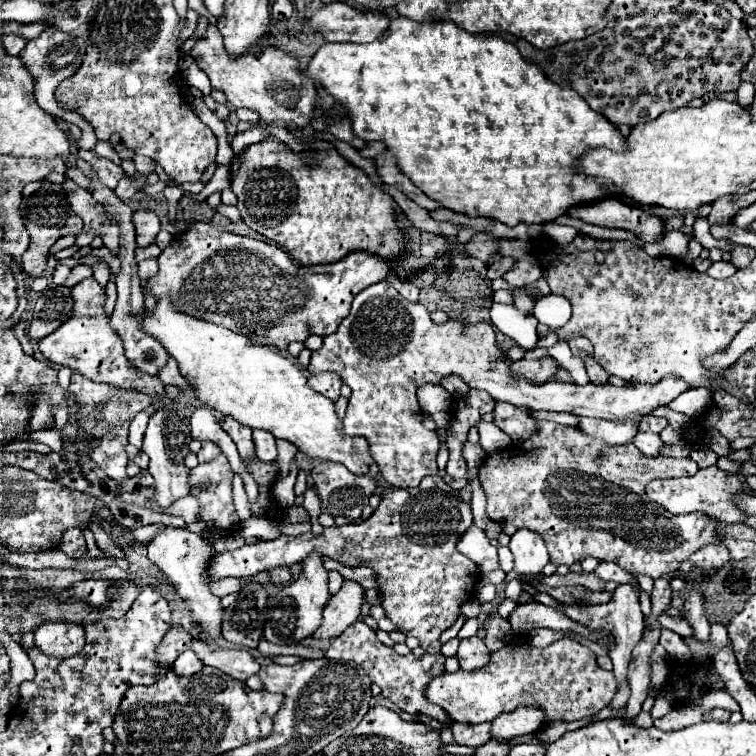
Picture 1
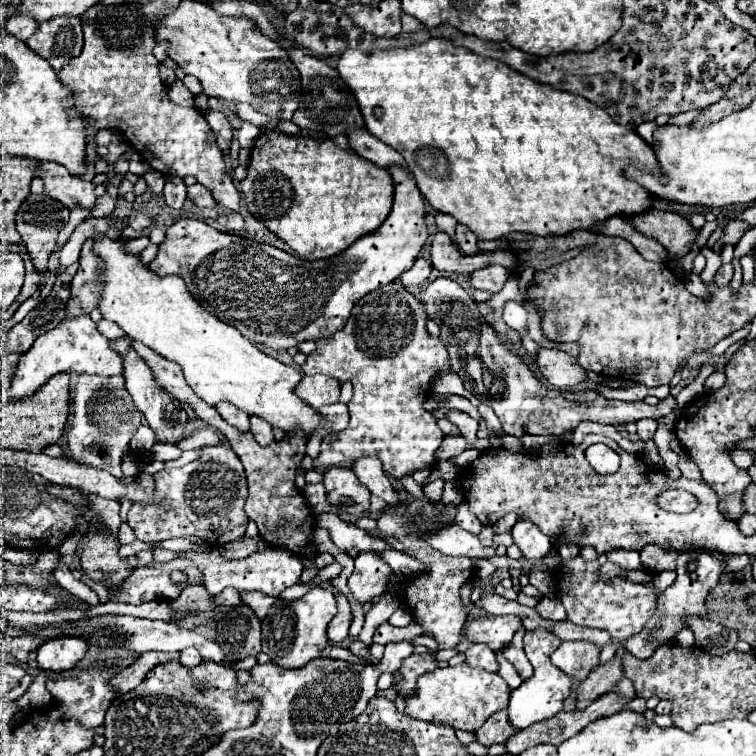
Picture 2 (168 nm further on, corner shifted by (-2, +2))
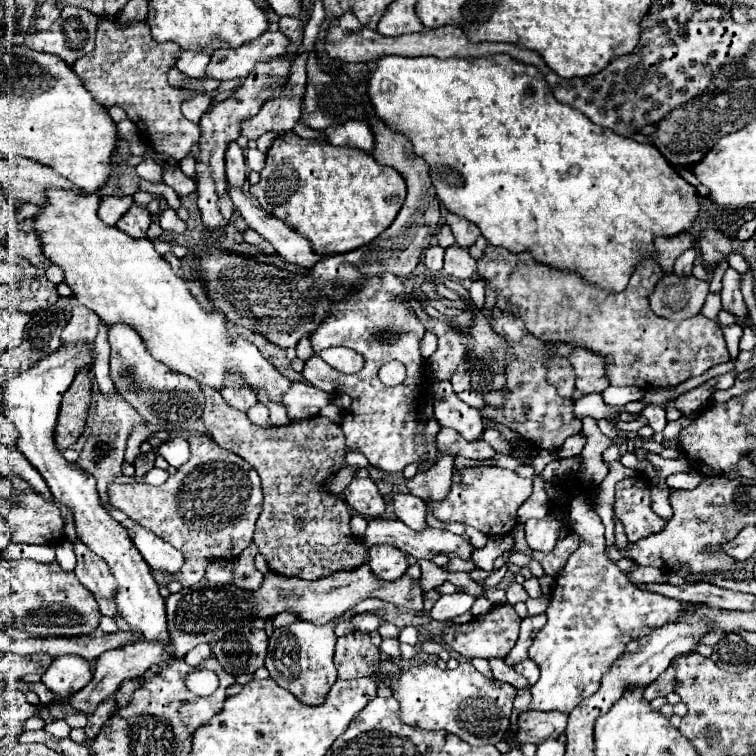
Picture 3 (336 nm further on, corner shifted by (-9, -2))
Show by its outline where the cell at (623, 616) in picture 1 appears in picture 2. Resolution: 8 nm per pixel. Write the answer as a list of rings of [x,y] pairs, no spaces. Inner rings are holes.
[[[543,596],[541,602],[535,606],[535,610],[539,612],[539,616],[543,616],[547,620],[563,620],[565,618],[563,604],[557,602],[557,596]]]

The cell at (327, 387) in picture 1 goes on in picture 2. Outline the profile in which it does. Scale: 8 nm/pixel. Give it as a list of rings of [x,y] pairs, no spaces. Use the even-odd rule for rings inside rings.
[[[323,374],[303,376],[301,382],[297,384],[295,392],[311,408],[321,408],[325,404],[333,404],[339,400],[339,382],[329,376],[323,376]]]

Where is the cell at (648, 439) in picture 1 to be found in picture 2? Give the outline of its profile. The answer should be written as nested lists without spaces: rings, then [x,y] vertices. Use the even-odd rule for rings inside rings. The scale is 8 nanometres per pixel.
[[[647,418],[647,420],[637,420],[637,434],[639,434],[641,440],[653,438],[655,430],[657,430],[657,422],[655,422],[655,420],[651,420],[651,418]]]

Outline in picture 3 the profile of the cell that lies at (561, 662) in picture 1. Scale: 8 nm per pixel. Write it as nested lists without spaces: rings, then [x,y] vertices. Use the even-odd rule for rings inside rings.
[[[470,662],[456,670],[440,670],[438,666],[404,668],[398,680],[384,680],[400,702],[400,720],[424,730],[446,730],[460,736],[472,746],[498,744],[510,726],[512,700],[516,688],[510,684],[486,678]]]

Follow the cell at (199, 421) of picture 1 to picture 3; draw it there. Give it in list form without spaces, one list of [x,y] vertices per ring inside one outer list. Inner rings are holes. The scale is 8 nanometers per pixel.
[[[174,438],[170,442],[164,442],[156,452],[160,456],[164,456],[170,466],[176,466],[176,468],[186,464],[188,458],[190,458],[190,446],[184,438]]]

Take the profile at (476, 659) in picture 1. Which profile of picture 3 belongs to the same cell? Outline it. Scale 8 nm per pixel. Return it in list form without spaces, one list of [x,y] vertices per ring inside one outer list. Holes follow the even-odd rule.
[[[488,658],[488,664],[490,664],[490,670],[492,670],[492,674],[494,674],[496,680],[508,682],[508,684],[512,684],[514,688],[526,686],[526,678],[520,676],[518,672],[514,672],[514,668],[508,666],[502,658]]]

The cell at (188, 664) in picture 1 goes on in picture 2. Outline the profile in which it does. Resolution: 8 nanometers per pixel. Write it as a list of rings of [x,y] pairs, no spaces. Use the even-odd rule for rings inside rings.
[[[185,648],[181,650],[181,664],[187,666],[187,668],[193,668],[193,666],[199,666],[201,664],[201,654],[195,650],[195,648]]]

